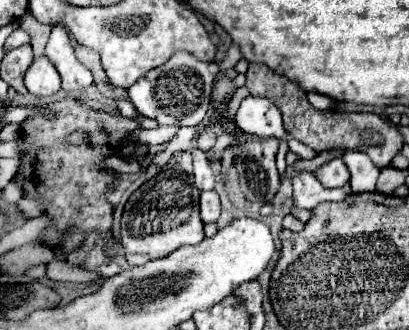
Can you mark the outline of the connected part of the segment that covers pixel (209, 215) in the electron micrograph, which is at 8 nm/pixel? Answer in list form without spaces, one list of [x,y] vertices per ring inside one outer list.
[[[202,191],[200,195],[200,217],[202,223],[216,223],[220,217],[220,197],[216,191]]]

